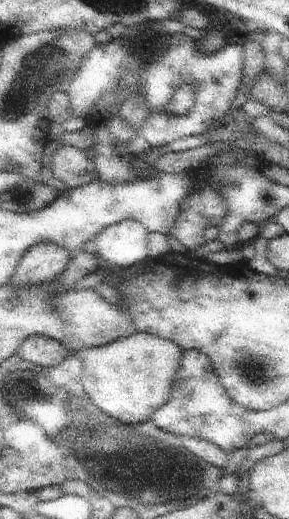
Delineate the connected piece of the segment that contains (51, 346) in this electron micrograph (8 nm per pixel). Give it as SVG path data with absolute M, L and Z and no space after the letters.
M34 334L21 343L17 353L26 361L52 369L66 359L69 351L55 339L50 339L45 335Z

